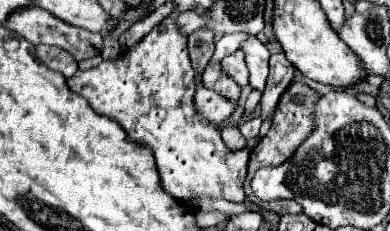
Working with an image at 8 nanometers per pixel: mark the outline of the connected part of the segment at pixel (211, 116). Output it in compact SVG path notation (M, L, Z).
M201 83L197 85L197 93L195 93L195 103L197 103L197 111L201 115L205 115L205 119L213 121L213 123L223 123L229 119L229 115L235 111L237 103L229 103L229 99L217 95L215 91L209 91L207 87L203 87Z

